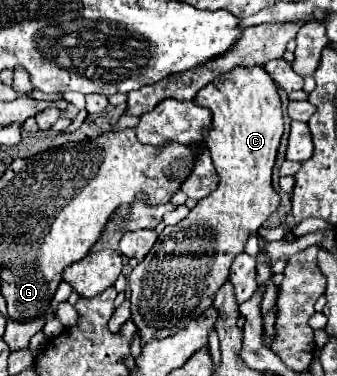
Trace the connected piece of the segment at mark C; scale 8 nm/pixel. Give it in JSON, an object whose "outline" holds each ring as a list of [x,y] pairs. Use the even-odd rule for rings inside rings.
{"outline":[[[234,68],[228,74],[214,78],[206,84],[194,98],[198,106],[212,112],[212,126],[204,132],[206,146],[210,150],[216,172],[220,172],[220,186],[208,198],[200,200],[190,214],[176,226],[166,226],[158,236],[154,248],[130,274],[130,302],[132,302],[132,322],[140,330],[142,344],[154,340],[156,336],[172,336],[182,330],[192,318],[204,314],[216,296],[216,290],[228,280],[232,260],[244,250],[246,240],[268,220],[268,216],[278,208],[280,196],[272,188],[272,168],[276,152],[282,138],[282,104],[278,88],[264,68]]]}

